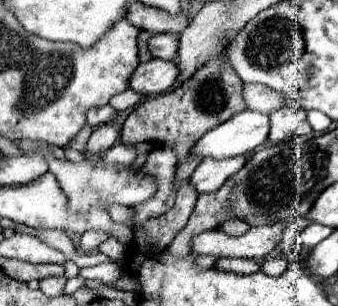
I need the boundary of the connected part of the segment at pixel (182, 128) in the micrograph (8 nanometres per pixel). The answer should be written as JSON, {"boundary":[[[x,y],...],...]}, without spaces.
{"boundary":[[[221,49],[219,55],[211,57],[203,67],[195,71],[195,75],[173,89],[173,93],[155,95],[153,99],[145,99],[139,107],[135,107],[123,123],[121,141],[125,145],[137,145],[143,141],[157,141],[165,147],[175,147],[179,161],[187,157],[187,149],[203,137],[213,127],[225,123],[239,111],[247,109],[243,99],[243,83],[237,77],[235,69],[227,61],[227,51]]]}

